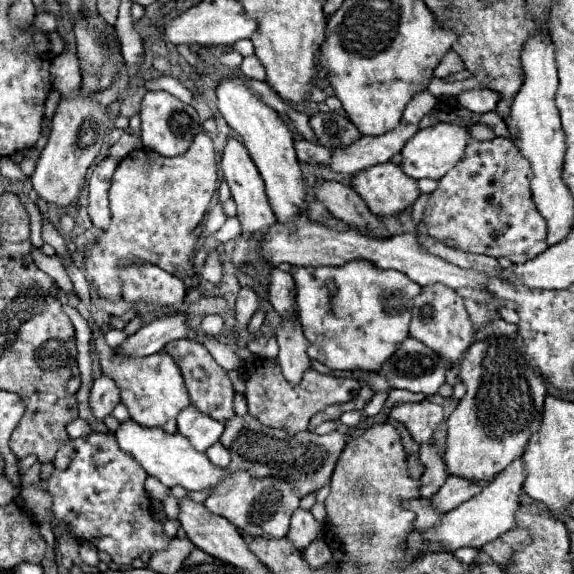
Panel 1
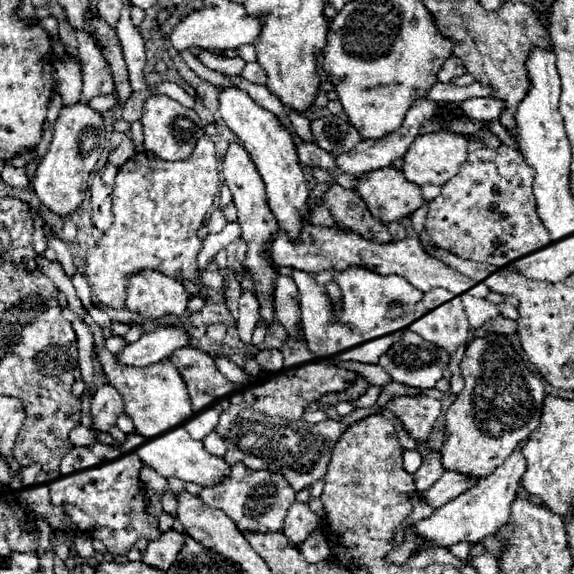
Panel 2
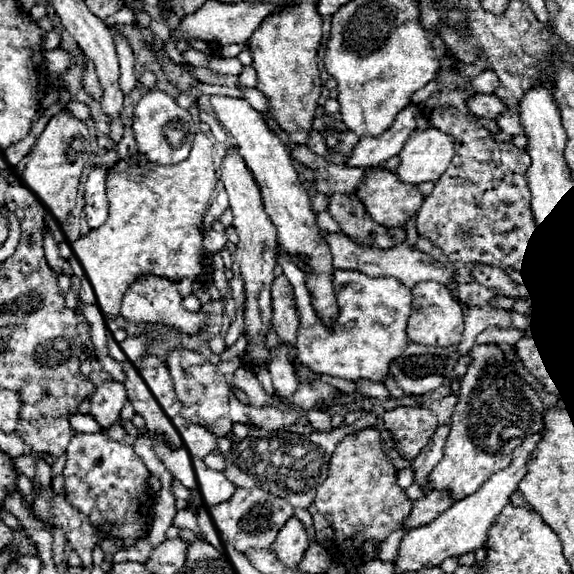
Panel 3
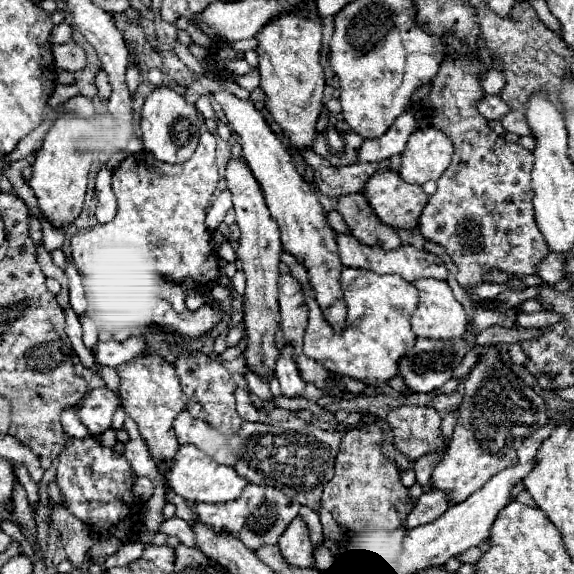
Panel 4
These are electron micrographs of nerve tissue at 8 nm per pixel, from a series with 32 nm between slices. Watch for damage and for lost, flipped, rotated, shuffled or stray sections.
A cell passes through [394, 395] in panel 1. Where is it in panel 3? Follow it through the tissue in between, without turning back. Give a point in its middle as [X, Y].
[292, 466]

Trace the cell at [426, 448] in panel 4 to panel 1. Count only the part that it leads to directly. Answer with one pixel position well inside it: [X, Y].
[420, 418]

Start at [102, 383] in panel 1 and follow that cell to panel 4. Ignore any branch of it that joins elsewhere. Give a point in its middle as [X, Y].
[99, 406]

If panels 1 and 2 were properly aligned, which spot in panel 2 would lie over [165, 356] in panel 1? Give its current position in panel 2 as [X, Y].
[169, 365]

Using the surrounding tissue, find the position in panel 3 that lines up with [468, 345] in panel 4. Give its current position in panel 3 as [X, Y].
[465, 347]

